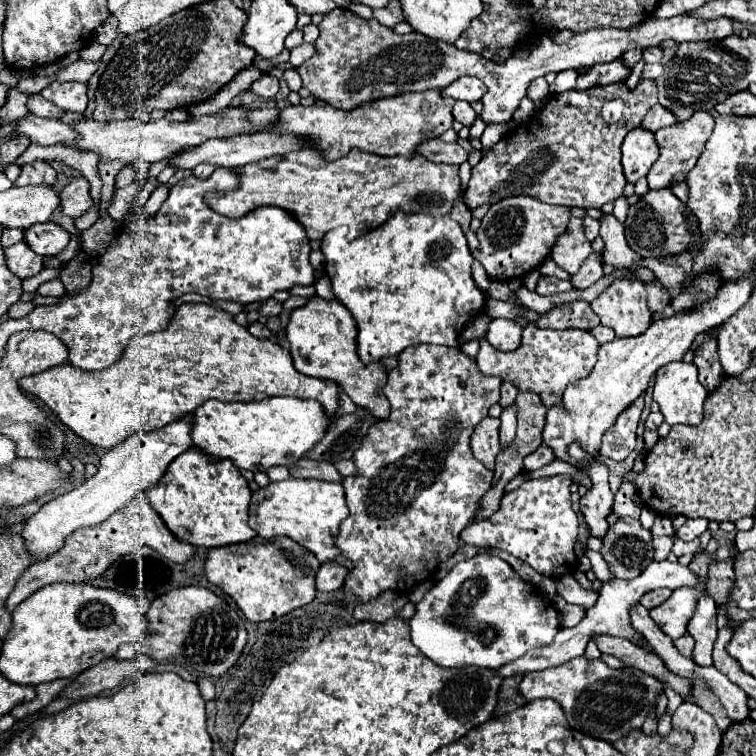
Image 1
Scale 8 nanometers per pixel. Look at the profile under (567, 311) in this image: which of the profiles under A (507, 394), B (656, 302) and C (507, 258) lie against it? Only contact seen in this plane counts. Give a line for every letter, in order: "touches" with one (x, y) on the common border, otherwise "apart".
A: apart
B: apart
C: apart

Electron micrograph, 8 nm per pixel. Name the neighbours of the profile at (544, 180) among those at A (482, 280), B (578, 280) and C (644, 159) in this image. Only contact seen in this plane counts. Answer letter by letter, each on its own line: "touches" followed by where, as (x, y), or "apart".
A: apart
B: apart
C: touches (621, 152)

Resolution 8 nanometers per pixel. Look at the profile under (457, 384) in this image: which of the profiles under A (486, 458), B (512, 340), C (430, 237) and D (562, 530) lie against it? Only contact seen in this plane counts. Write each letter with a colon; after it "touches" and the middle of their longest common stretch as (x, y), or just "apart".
A: touches (472, 449)
B: apart
C: touches (428, 343)
D: touches (462, 530)

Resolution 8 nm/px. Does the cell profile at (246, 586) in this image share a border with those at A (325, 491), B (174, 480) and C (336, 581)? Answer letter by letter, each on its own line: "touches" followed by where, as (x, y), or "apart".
A: touches (294, 542)
B: touches (230, 544)
C: touches (315, 578)

